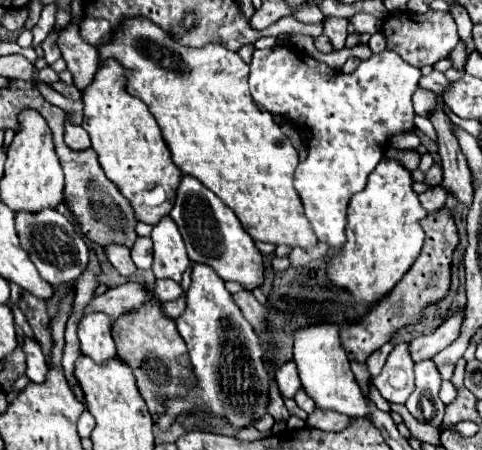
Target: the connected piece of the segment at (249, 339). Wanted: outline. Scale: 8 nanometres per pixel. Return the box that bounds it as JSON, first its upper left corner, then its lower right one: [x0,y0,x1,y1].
[156,264,270,430]

